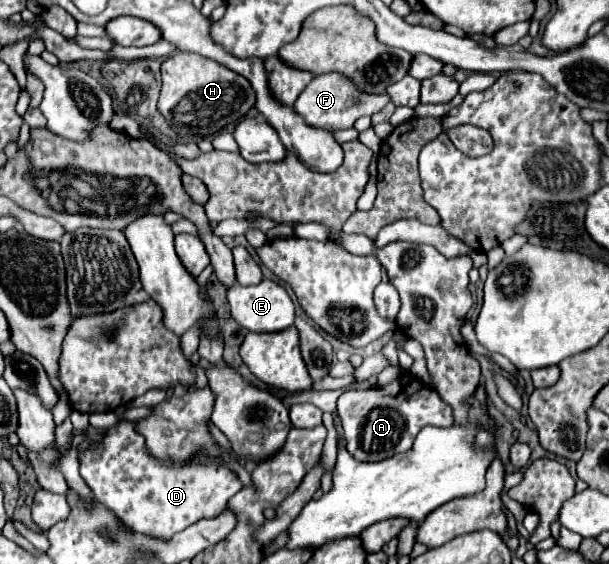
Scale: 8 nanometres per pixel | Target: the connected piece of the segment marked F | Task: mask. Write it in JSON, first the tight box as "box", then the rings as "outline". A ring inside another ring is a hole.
{"box":[294,74,390,132],"outline":[[[322,74],[322,76],[314,76],[312,82],[302,90],[298,100],[294,102],[294,110],[310,126],[322,128],[326,132],[336,132],[336,130],[352,128],[360,116],[372,116],[374,112],[382,110],[388,100],[390,100],[390,96],[386,96],[386,94],[370,96],[370,94],[358,92],[354,88],[354,84],[350,84],[350,80],[346,80],[342,74]]]}

